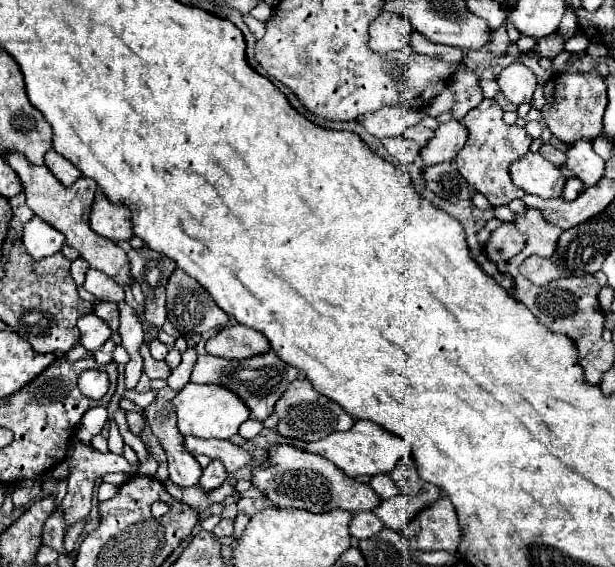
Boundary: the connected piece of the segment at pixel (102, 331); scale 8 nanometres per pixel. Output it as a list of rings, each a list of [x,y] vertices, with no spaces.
[[[95,314],[81,316],[81,320],[77,322],[77,328],[81,332],[79,344],[89,352],[97,352],[101,348],[101,344],[105,344],[111,336],[109,324],[105,320],[97,318]]]

